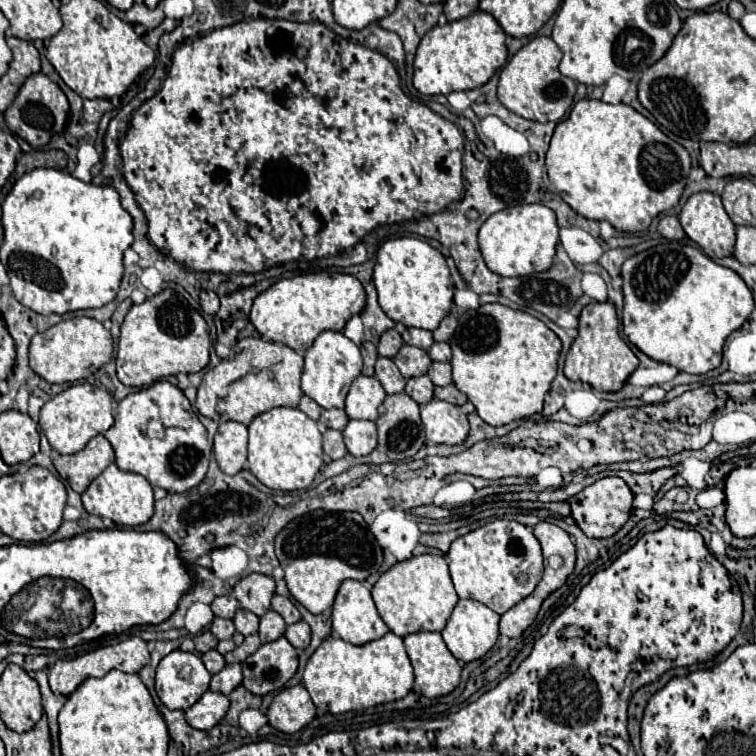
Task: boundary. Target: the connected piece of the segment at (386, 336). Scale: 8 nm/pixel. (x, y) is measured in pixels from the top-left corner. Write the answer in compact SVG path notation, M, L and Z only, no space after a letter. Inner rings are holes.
M385 330L381 334L381 342L377 344L377 352L379 352L379 356L393 358L401 346L403 346L403 338L399 336L399 332L397 330Z

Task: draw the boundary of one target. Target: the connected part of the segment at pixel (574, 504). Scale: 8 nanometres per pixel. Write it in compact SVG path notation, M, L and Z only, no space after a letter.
M601 478L595 484L583 488L579 494L569 498L571 516L575 518L577 526L589 538L609 538L613 536L629 518L631 514L633 494L621 478Z

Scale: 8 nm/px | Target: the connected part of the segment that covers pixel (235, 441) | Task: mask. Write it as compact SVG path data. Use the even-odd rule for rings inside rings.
M223 422L215 434L213 454L225 474L237 474L247 464L247 426Z

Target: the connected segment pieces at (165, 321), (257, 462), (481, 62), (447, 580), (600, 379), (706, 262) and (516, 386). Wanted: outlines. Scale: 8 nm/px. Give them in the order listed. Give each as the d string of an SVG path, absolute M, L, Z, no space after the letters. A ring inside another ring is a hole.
M165 288L143 304L133 304L127 312L117 344L117 376L125 386L143 388L171 374L199 372L209 364L212 346L209 326L203 316L181 294Z
M271 408L249 424L249 470L273 490L305 490L323 464L323 438L317 422L299 408Z
M475 10L471 16L447 22L445 26L435 26L423 36L417 48L413 86L427 96L447 96L453 90L471 90L483 86L507 62L505 38L507 36L499 22L483 10Z
M421 554L391 566L373 586L373 600L387 628L397 636L409 636L419 630L441 632L457 604L457 594L443 556Z
M613 302L587 304L579 316L579 334L573 340L573 346L569 348L565 358L565 368L563 368L565 376L569 380L585 382L601 392L619 390L625 384L627 376L639 366L639 360L633 354L633 350L621 340L617 328L619 328L619 318Z
M665 242L645 252L635 254L623 262L621 270L623 278L623 332L643 354L657 362L667 362L681 372L689 374L705 374L721 364L721 350L725 338L743 326L753 310L751 290L733 274L733 270L715 264L709 256L705 256L699 248L681 244L681 242Z
M483 304L477 310L467 310L459 316L459 326L449 340L449 346L453 350L453 382L469 398L469 402L475 404L475 412L487 424L503 426L541 412L545 394L549 392L551 382L557 374L557 360L561 352L559 336L541 320L527 312L513 310L501 304Z

